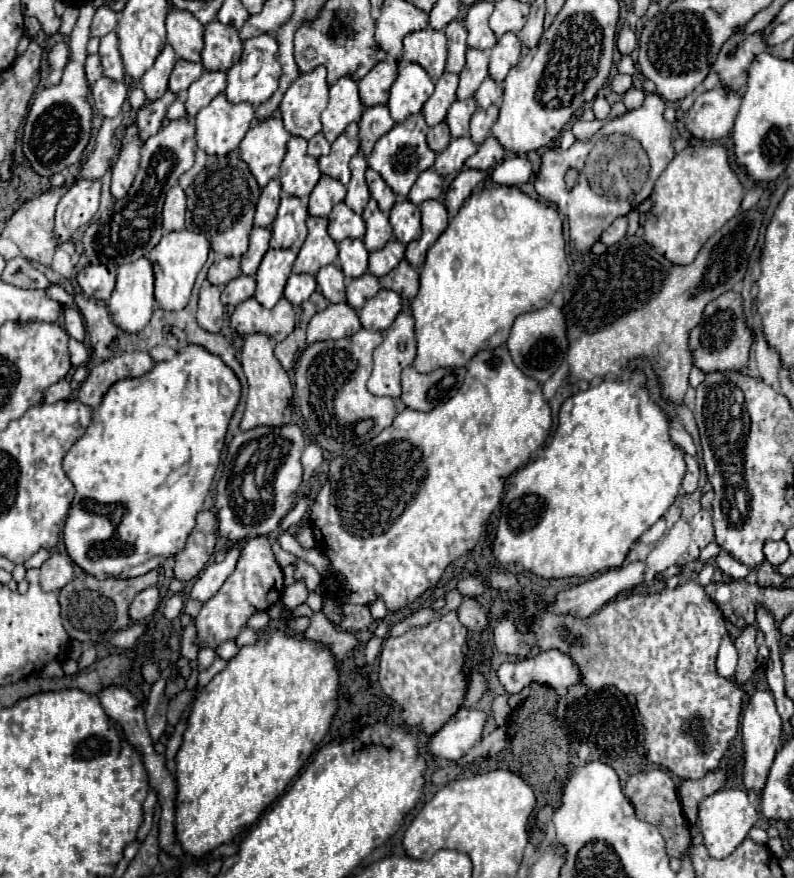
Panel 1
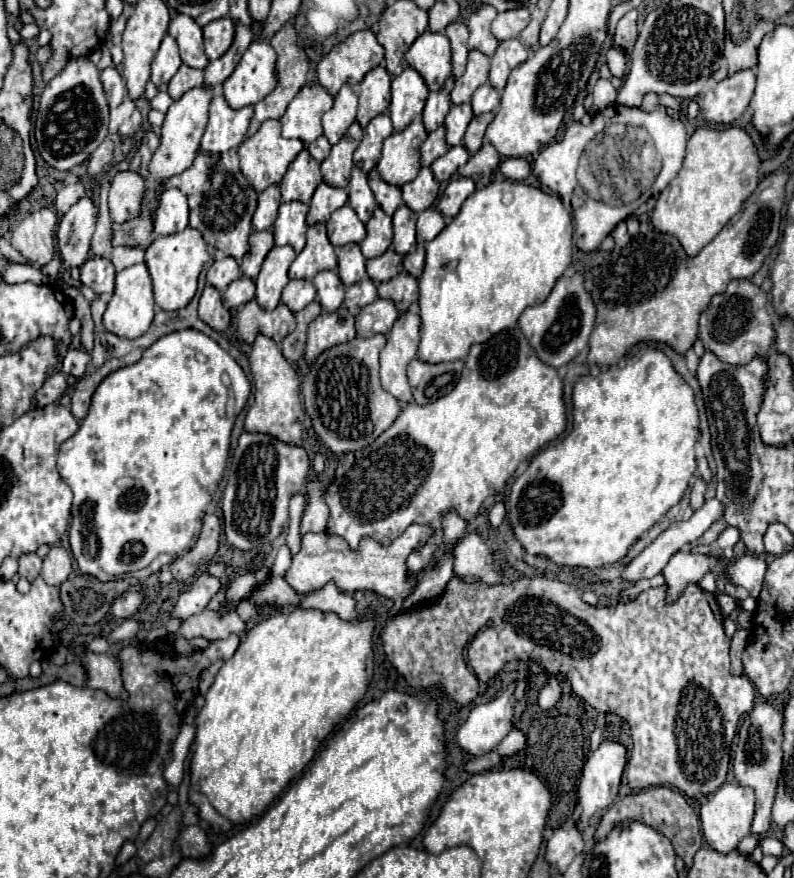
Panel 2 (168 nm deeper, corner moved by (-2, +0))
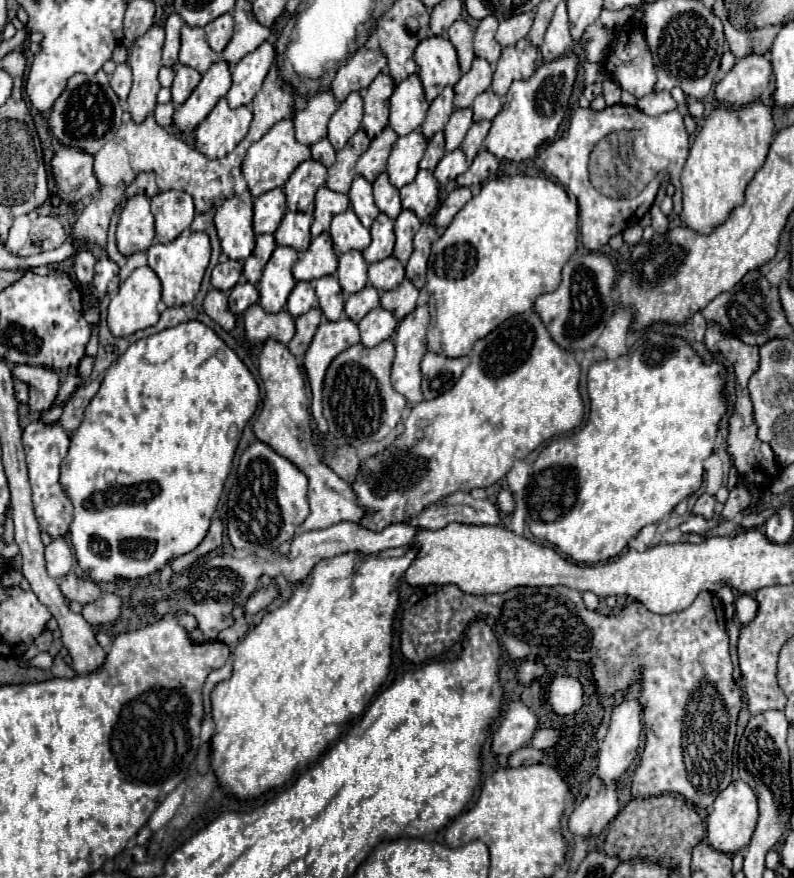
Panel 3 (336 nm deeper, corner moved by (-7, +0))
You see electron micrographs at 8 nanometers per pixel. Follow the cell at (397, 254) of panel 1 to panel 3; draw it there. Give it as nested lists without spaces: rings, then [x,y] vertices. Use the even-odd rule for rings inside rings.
[[[389,256],[381,262],[373,262],[369,266],[369,282],[377,290],[391,290],[397,288],[405,278],[405,266],[395,258]]]

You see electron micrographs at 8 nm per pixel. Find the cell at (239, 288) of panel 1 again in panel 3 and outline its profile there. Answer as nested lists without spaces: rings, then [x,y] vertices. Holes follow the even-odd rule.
[[[239,280],[229,294],[229,308],[231,308],[231,312],[239,314],[239,312],[247,310],[251,304],[255,304],[257,300],[259,300],[257,286],[247,280]]]

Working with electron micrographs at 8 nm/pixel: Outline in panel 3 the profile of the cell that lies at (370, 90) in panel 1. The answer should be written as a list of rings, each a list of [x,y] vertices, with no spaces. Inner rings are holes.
[[[381,72],[365,94],[365,114],[363,114],[363,130],[369,134],[369,138],[375,138],[389,120],[389,98],[395,90],[393,78],[385,72]]]

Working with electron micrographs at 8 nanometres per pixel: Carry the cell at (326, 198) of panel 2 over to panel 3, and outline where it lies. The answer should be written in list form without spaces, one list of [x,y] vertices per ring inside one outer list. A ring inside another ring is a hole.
[[[319,188],[315,194],[315,212],[313,212],[313,226],[311,226],[311,234],[317,236],[321,232],[329,230],[331,218],[335,214],[341,214],[349,208],[349,198],[347,194],[339,194],[333,192],[329,188]]]

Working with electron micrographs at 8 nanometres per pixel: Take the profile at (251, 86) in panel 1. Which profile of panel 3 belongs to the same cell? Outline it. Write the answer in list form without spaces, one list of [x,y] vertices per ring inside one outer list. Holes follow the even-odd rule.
[[[263,42],[257,50],[249,52],[235,66],[231,66],[233,84],[227,92],[227,102],[231,108],[249,106],[249,102],[253,102],[273,60],[275,60],[275,48],[269,42]]]

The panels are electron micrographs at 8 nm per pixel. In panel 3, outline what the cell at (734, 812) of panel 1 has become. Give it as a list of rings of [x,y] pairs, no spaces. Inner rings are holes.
[[[741,780],[731,782],[717,798],[707,816],[707,839],[709,844],[725,854],[735,854],[745,848],[753,836],[757,824],[757,796],[755,792]]]

